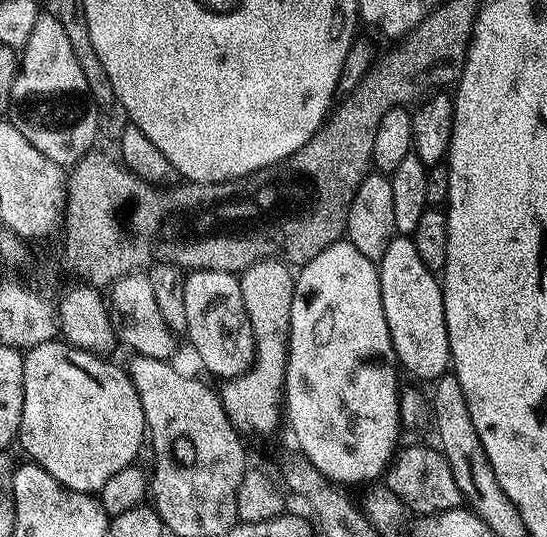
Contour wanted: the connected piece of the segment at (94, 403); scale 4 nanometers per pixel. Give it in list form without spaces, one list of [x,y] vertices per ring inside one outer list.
[[[65,340],[45,342],[36,348],[25,351],[24,354],[24,412],[20,416],[20,428],[18,429],[17,441],[22,442],[22,450],[27,454],[29,461],[35,466],[42,466],[62,486],[70,490],[79,490],[81,494],[94,494],[101,492],[108,479],[116,476],[120,468],[128,468],[139,461],[138,453],[143,453],[144,443],[147,441],[146,421],[144,420],[144,408],[140,404],[140,396],[132,384],[129,373],[122,370],[114,362],[105,362],[105,357],[99,356],[93,350],[81,350],[79,346],[71,346]]]

